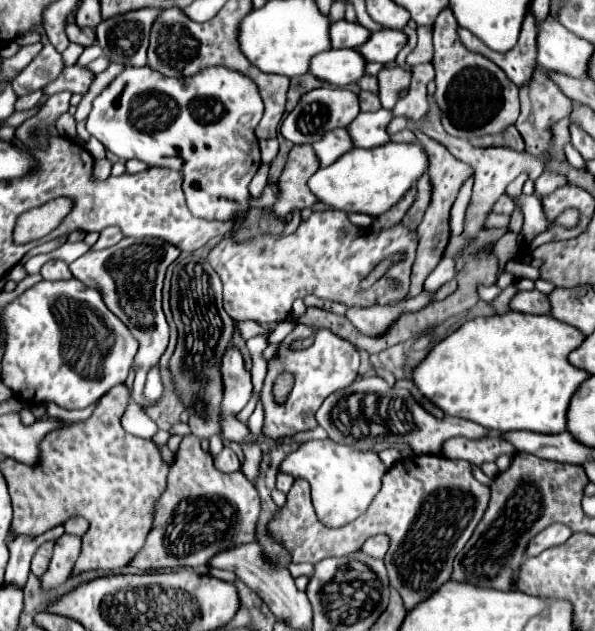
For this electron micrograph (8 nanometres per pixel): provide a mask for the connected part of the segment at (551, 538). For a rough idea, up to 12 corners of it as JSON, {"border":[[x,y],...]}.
{"border":[[561,523],[545,527],[529,541],[525,557],[565,543],[573,531]]}

